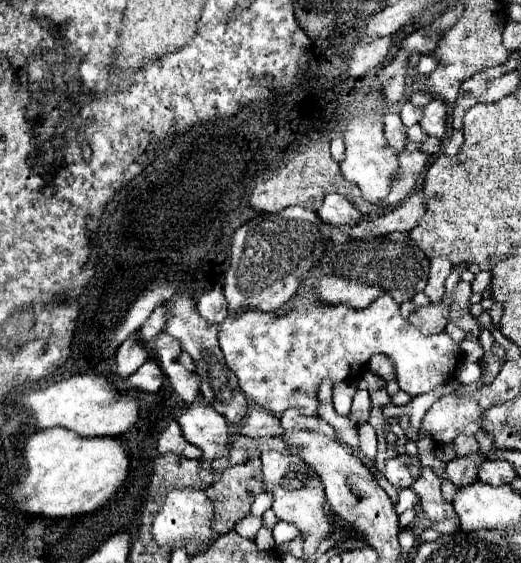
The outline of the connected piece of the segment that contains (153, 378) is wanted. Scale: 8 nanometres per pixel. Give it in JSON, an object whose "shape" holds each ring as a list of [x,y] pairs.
{"shape":[[[148,360],[144,366],[140,366],[128,380],[126,380],[126,390],[138,390],[146,394],[156,394],[158,388],[162,386],[162,370],[154,360]]]}

